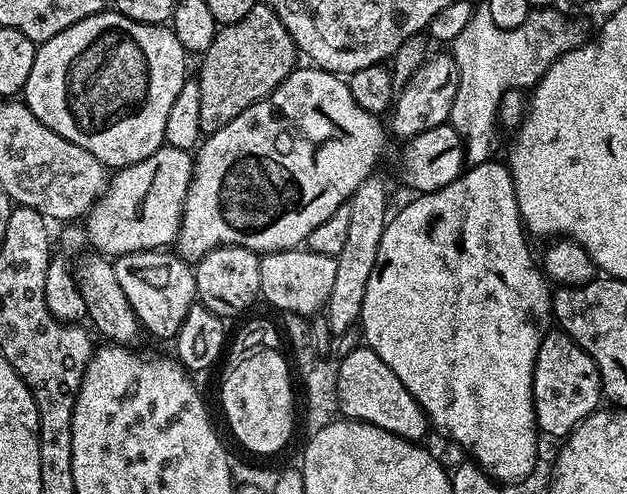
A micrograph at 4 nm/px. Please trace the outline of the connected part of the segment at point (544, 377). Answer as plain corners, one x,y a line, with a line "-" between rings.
548,332
541,337
532,377
532,401
537,398
540,398
540,406
536,409
536,425
556,440
564,438
560,430
569,435
584,421
580,414
588,417
584,410
592,413
588,406
596,410
592,402
601,405
600,373
596,361
569,334
554,338

